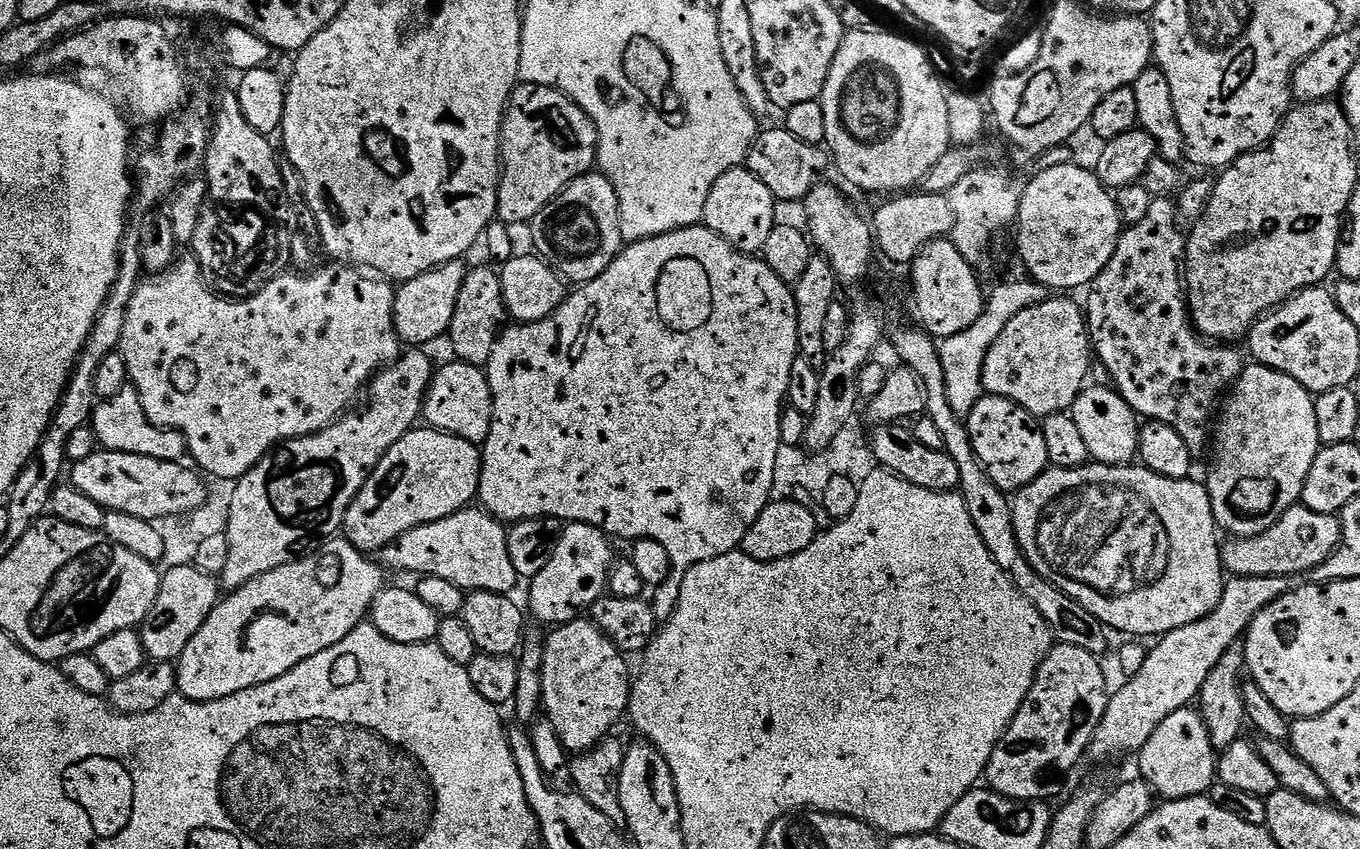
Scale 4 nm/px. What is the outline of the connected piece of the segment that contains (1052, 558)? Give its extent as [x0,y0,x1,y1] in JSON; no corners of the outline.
[1012,462,1226,638]

